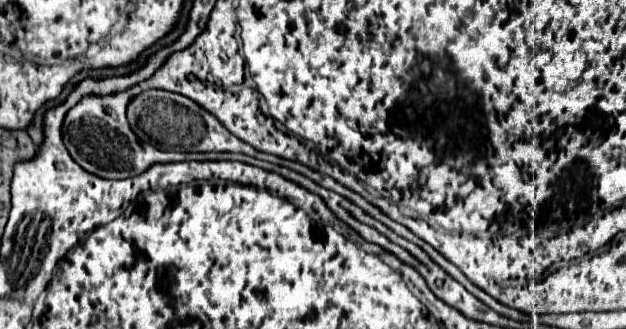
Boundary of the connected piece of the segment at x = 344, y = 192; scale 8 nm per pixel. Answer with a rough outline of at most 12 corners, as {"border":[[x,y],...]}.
{"border":[[146,89],[126,109],[140,141],[162,151],[232,151],[310,177],[400,237],[358,193],[300,163],[260,153],[178,93]]}

